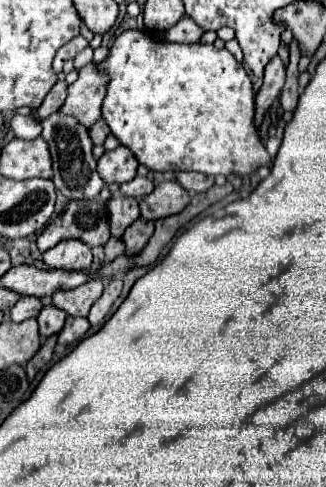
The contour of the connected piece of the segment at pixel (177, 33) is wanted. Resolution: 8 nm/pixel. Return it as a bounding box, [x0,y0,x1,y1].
[164,16,202,44]

